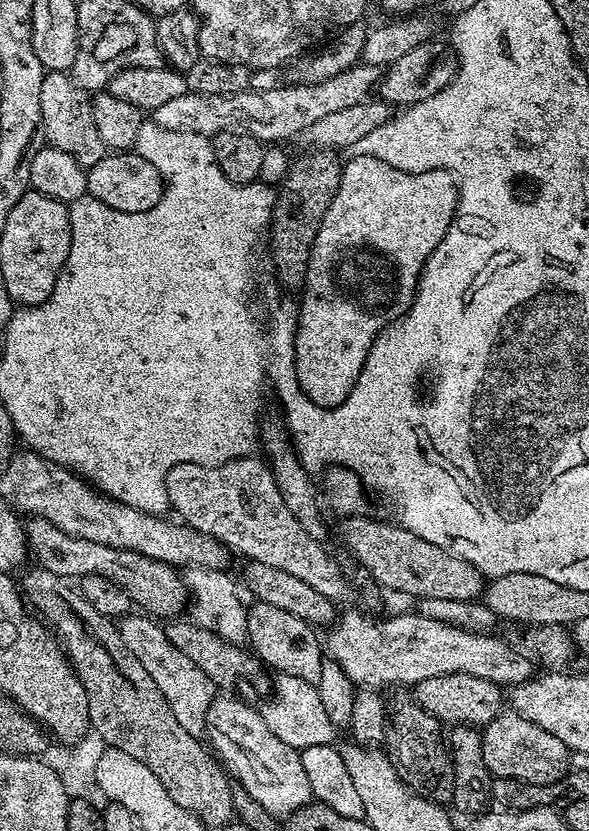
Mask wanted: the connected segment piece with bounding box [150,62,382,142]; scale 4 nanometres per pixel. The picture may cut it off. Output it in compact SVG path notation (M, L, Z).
M357 62L342 70L342 74L334 74L334 78L326 78L317 84L295 82L285 88L264 88L261 92L245 90L225 96L189 90L155 108L150 120L170 130L186 130L209 138L219 132L244 132L256 140L282 142L278 140L299 137L300 132L318 122L318 118L326 118L338 110L347 110L349 106L358 106L358 102L369 99L377 91L381 75L379 67Z

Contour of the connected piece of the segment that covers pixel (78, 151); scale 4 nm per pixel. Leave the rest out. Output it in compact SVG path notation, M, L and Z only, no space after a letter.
M45 71L42 78L42 94L40 103L40 126L42 136L53 148L66 150L85 170L92 168L94 162L102 162L106 154L102 134L98 134L98 126L94 126L92 113L92 96L84 91L78 81L72 79L68 72Z

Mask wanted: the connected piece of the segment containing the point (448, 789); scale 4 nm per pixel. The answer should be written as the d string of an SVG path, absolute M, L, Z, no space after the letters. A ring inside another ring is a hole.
M400 690L386 704L388 725L384 735L387 755L399 774L400 780L422 798L444 806L452 799L454 766L452 751L448 748L445 729L441 721L431 716L421 704L417 704L407 691ZM400 692L400 693L399 693ZM441 728L441 729L440 729Z

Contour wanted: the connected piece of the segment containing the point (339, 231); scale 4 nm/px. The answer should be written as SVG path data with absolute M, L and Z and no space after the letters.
M353 155L351 159L349 164L347 162L343 165L341 184L321 220L321 224L316 228L316 237L308 255L308 269L302 285L304 301L302 299L299 301L296 317L296 373L298 374L298 382L302 386L306 398L310 398L310 402L323 408L336 408L348 397L350 390L354 390L354 382L358 382L358 374L362 374L362 366L366 362L370 346L376 341L378 334L410 310L416 297L416 287L420 285L420 275L424 264L430 258L430 254L434 254L434 250L447 234L448 228L452 225L452 219L456 216L460 201L459 183L456 177L444 168L435 168L425 172L407 172L390 166L390 162L382 162L379 156Z

